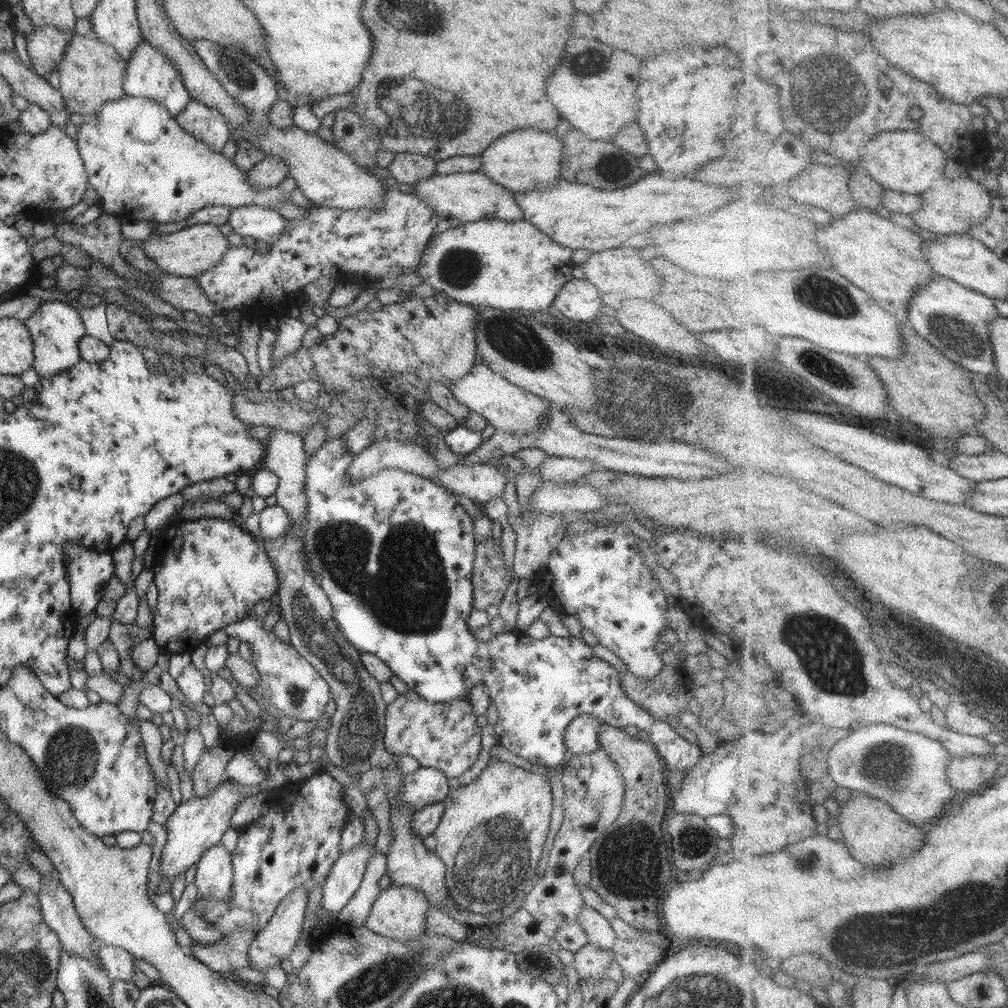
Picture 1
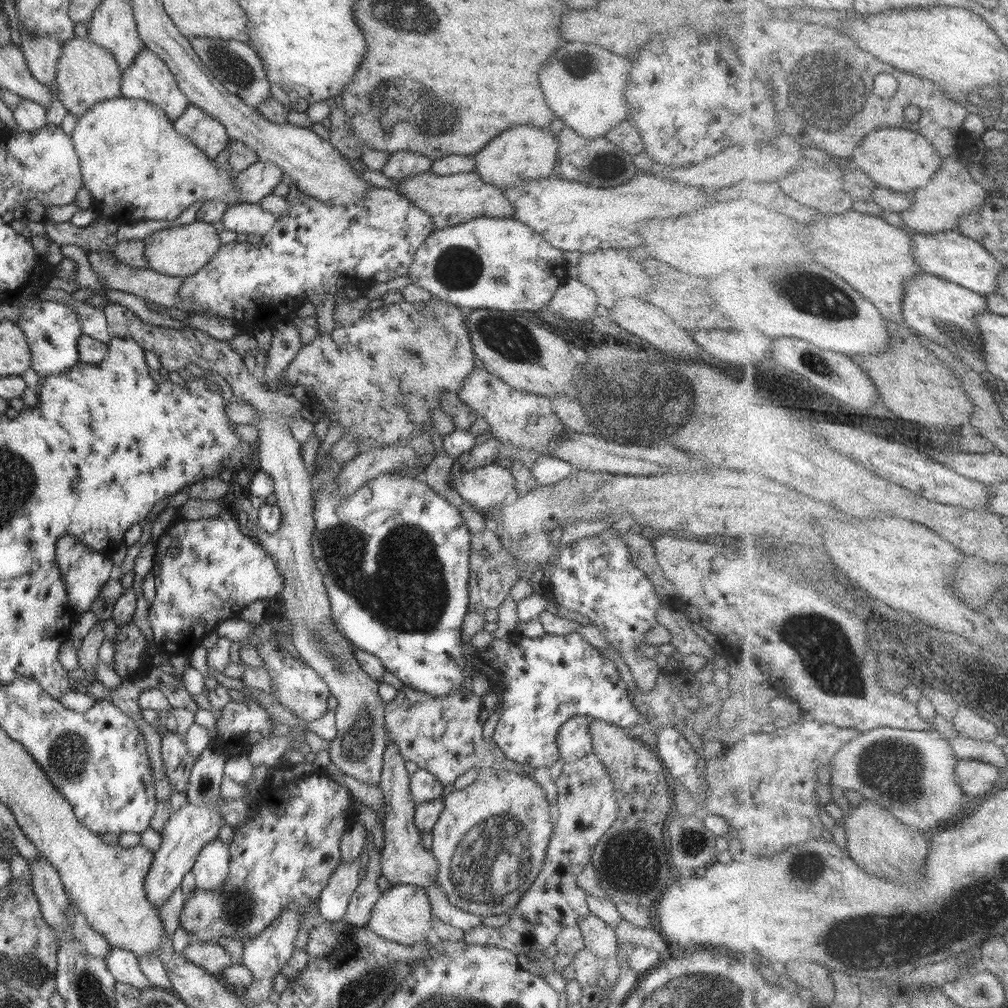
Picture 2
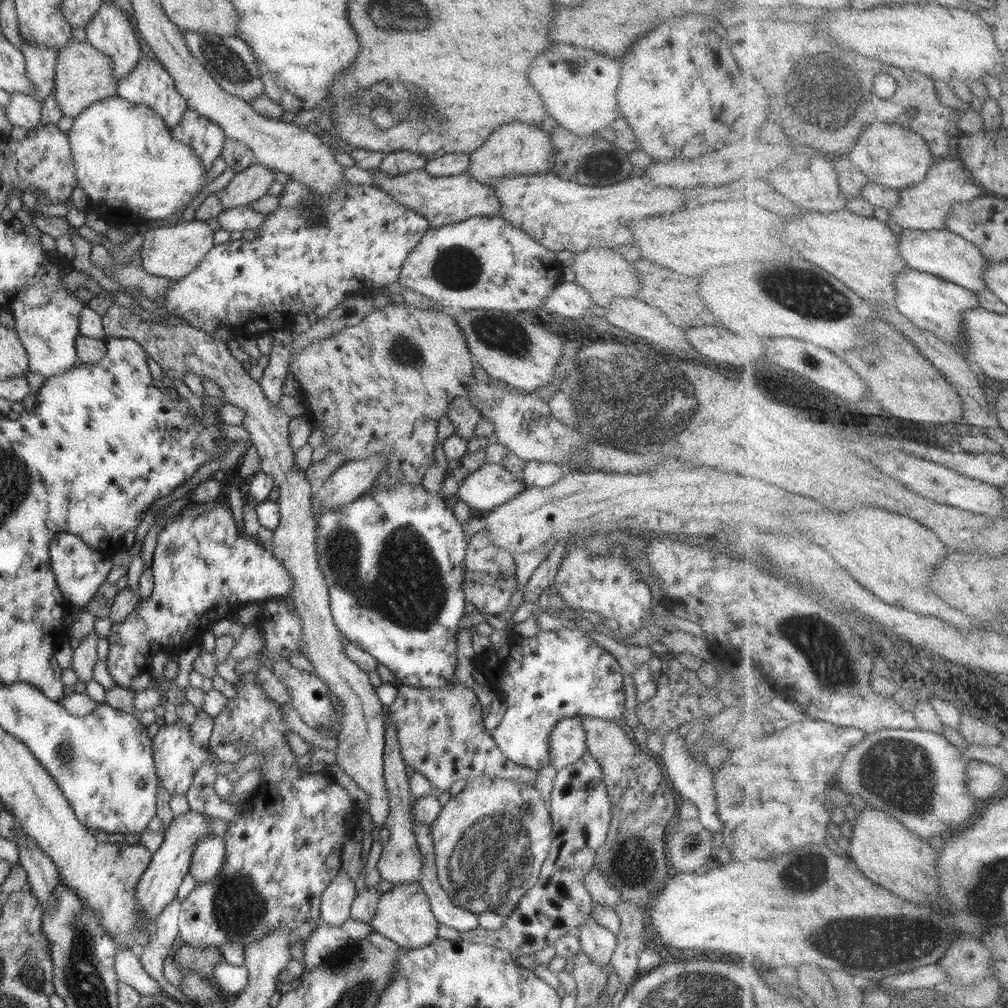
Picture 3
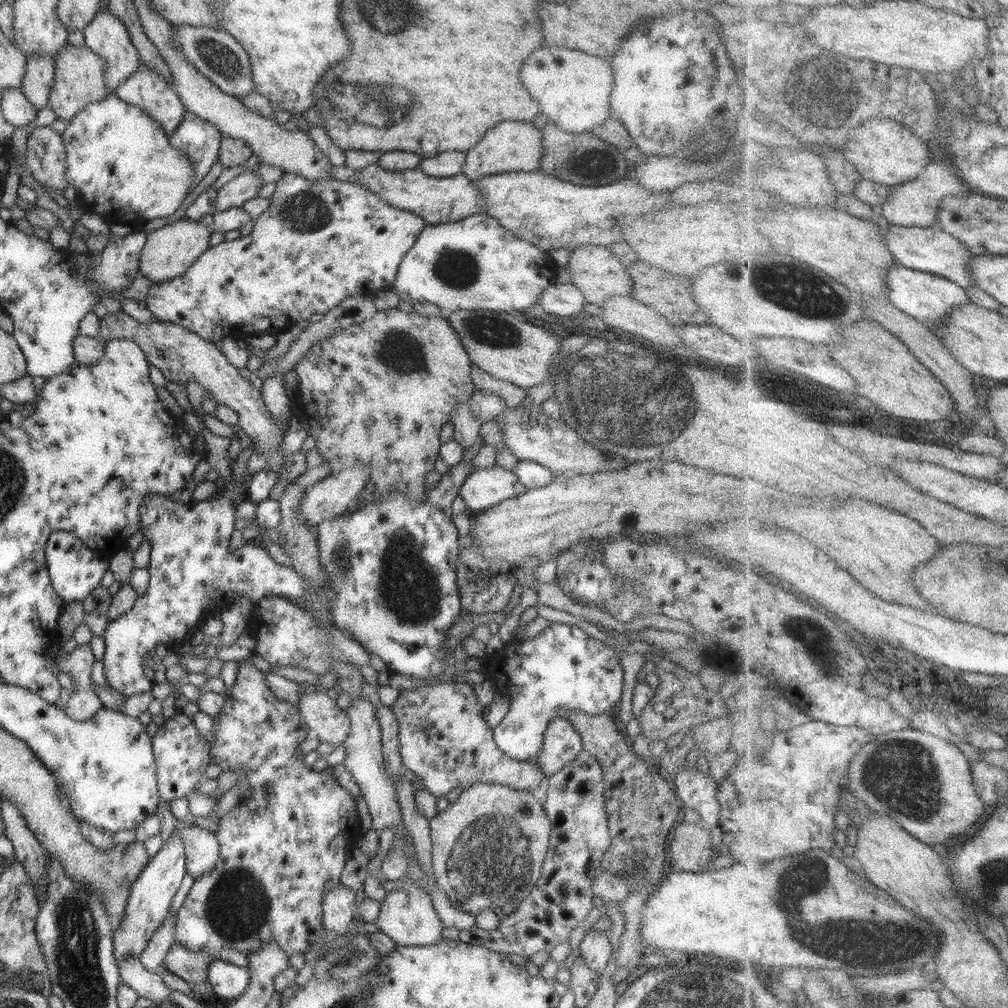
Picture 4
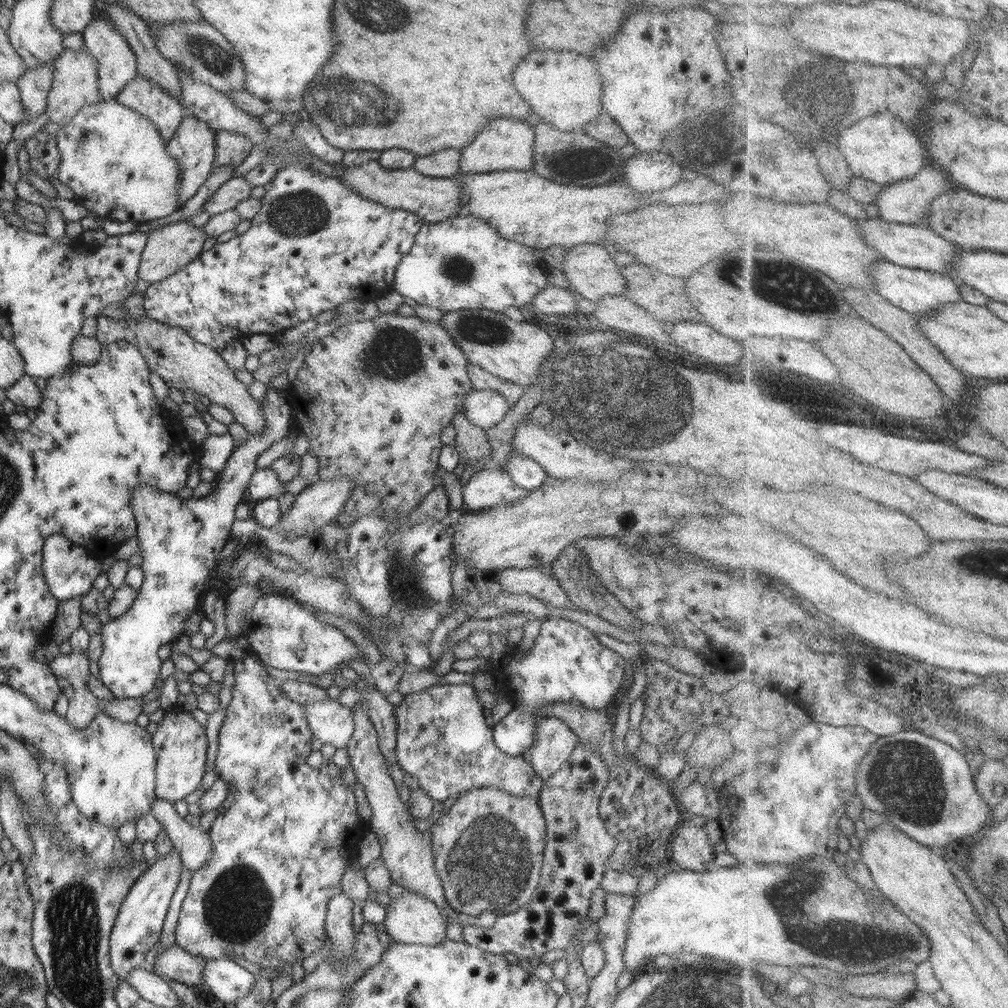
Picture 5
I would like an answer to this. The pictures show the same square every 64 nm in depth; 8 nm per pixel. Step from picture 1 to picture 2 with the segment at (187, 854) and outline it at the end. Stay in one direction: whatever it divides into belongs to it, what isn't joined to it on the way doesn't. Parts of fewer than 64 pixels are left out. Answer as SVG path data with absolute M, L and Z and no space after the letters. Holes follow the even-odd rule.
M219 802L198 806L188 803L186 807L180 811L173 811L168 817L161 832L162 843L153 854L154 858L144 881L145 897L156 908L160 908L181 886L185 875L191 872L199 850L208 846L209 842L218 839L218 829L224 824L222 815L217 812L218 807Z

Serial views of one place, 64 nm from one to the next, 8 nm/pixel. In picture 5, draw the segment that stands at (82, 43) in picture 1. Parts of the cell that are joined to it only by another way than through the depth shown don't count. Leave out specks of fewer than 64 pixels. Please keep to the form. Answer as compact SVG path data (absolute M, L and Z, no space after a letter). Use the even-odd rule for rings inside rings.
M64 49L52 62L53 81L47 97L46 114L49 122L66 126L68 122L84 108L96 105L104 99L98 90L98 73L96 59L85 49L76 51Z

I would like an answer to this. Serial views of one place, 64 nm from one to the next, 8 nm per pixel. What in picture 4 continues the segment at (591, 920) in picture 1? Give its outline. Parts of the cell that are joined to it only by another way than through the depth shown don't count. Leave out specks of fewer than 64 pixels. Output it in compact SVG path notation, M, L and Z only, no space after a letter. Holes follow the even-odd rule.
M591 928L580 946L579 957L586 960L586 966L592 971L601 973L607 968L612 958L612 945L608 941L608 932L596 932Z

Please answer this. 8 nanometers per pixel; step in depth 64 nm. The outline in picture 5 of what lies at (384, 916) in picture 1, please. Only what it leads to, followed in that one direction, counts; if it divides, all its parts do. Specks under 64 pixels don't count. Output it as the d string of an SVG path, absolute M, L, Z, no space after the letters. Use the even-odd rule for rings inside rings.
M404 890L403 894L392 898L390 905L386 905L386 918L382 923L384 923L389 936L394 940L393 943L437 946L447 940L447 922L448 920L441 910L425 896Z

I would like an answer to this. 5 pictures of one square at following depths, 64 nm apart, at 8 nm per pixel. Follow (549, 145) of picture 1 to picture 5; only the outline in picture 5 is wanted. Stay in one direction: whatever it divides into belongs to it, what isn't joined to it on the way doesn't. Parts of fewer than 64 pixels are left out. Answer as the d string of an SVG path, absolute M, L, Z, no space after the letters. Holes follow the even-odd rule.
M493 118L473 138L473 141L462 148L459 160L460 173L486 174L495 173L501 170L512 169L530 171L533 165L534 156L534 129L525 120L519 121L513 118Z

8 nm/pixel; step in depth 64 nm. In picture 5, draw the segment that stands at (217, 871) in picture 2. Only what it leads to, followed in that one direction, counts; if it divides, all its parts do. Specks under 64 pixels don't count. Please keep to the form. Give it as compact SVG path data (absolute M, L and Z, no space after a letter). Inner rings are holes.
M156 797L151 806L151 813L179 852L182 864L192 872L198 870L207 861L212 850L209 831L202 831L188 823L174 809L174 803L166 799Z

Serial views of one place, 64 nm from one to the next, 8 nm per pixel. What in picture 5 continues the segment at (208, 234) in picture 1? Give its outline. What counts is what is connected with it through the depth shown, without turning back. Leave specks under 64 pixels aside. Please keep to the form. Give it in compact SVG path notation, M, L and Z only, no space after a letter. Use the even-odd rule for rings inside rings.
M177 221L166 225L164 228L154 229L147 234L147 242L138 269L138 278L154 284L168 278L180 267L196 260L202 253L204 243L208 237L201 225L193 226L188 221Z

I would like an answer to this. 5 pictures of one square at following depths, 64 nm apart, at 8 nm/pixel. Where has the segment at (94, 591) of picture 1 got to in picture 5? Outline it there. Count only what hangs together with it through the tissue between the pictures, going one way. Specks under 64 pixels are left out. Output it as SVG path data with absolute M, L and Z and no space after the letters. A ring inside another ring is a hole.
M62 534L48 536L44 541L41 570L52 597L60 602L88 594L93 589L96 577L101 572L102 560L96 558L83 546L74 544Z

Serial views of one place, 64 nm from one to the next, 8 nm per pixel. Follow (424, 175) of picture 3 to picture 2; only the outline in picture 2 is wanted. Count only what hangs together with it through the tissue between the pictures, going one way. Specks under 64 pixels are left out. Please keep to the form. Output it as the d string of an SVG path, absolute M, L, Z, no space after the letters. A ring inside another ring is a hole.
M426 171L396 181L392 188L405 196L414 206L429 214L435 229L456 226L473 218L511 218L513 213L513 206L509 204L503 189L482 182L475 171L450 176L438 176Z

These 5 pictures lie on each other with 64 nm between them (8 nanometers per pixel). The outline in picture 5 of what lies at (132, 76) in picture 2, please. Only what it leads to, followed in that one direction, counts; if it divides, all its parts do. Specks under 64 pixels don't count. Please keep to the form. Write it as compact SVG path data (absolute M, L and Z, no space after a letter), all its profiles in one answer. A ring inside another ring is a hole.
M137 76L127 84L118 93L116 101L142 117L148 118L156 126L166 144L174 136L182 119L189 114L178 100L159 84L147 80L145 76Z

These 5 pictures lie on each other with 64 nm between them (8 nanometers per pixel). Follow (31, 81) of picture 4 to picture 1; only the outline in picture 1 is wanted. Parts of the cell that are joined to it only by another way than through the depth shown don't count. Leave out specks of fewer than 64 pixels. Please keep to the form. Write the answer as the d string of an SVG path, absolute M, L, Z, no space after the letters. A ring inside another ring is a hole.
M46 26L36 28L34 34L25 36L26 50L36 74L48 81L49 74L57 70L57 64L74 33L62 33L54 27Z

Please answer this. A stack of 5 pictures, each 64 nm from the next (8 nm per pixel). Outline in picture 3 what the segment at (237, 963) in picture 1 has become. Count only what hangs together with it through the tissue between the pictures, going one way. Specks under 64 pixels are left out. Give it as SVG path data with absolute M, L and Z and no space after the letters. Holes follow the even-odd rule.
M183 945L174 954L175 963L184 971L194 971L204 979L212 980L214 968L224 962L224 957L218 948L206 947L196 949L192 946Z

